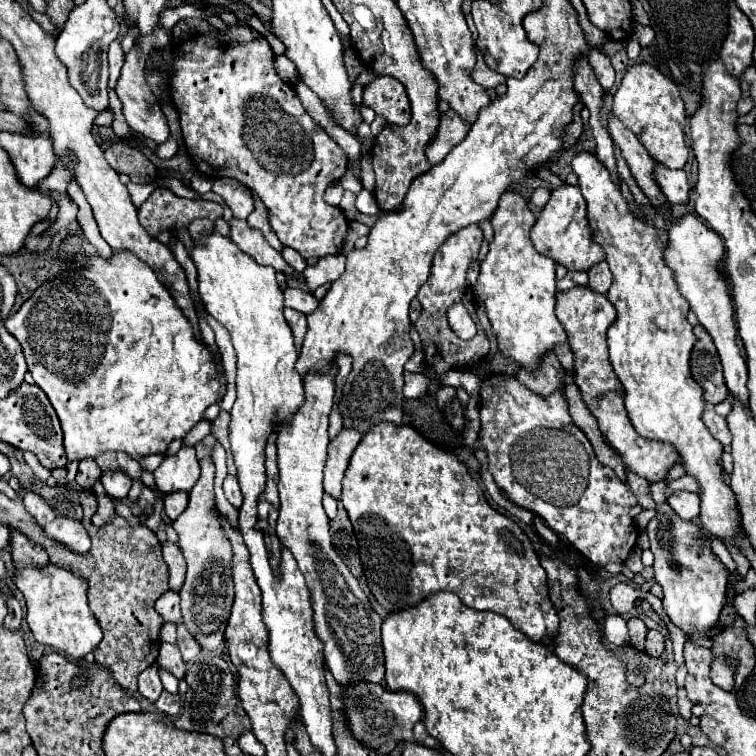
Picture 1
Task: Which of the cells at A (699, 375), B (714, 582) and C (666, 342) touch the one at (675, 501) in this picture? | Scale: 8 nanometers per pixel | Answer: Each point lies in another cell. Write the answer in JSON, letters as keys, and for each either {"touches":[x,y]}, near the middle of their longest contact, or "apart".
{"A":"apart","B":{"touches":[678,514]},"C":{"touches":[699,507]}}

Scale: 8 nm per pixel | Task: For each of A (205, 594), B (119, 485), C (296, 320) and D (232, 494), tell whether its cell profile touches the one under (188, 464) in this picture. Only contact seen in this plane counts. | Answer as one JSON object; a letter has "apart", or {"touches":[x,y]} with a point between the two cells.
{"A":{"touches":[198,477]},"B":"apart","C":"apart","D":"apart"}

